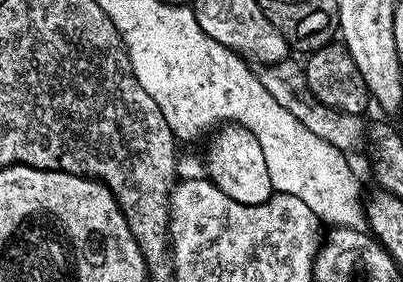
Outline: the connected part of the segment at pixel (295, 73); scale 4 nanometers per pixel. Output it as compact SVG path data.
M293 59L280 61L275 67L265 67L260 70L259 76L263 87L271 91L271 95L279 103L279 107L287 107L303 127L319 135L321 139L327 139L329 143L342 151L357 149L365 141L365 117L356 113L340 113L337 109L327 107L313 94L311 87L305 78L304 68L296 65Z

